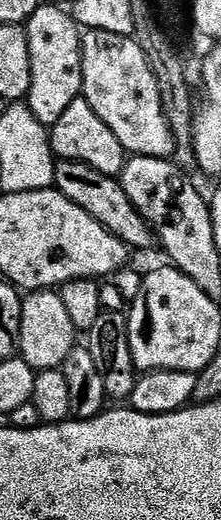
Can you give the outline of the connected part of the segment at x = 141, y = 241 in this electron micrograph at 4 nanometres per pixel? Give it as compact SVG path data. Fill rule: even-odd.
M59 161L55 166L54 186L59 193L65 195L87 214L93 215L93 219L97 219L111 234L117 235L128 248L132 250L156 248L157 238L154 230L132 207L132 201L125 195L122 184L116 178L101 175L99 171L76 161Z

